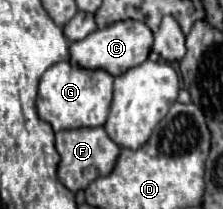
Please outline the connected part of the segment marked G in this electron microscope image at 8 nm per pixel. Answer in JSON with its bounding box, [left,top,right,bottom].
[37,61,113,131]

